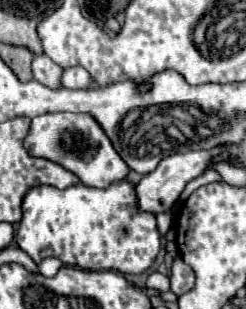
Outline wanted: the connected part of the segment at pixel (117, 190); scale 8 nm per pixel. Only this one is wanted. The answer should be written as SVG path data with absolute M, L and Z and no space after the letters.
M128 180L112 182L108 188L92 188L84 184L74 184L64 190L58 190L54 186L34 186L26 192L22 200L22 212L24 216L16 232L16 242L34 262L54 256L64 266L84 270L118 270L122 274L142 274L154 264L160 252L162 234L156 224L156 214L144 212L136 206L136 184Z

